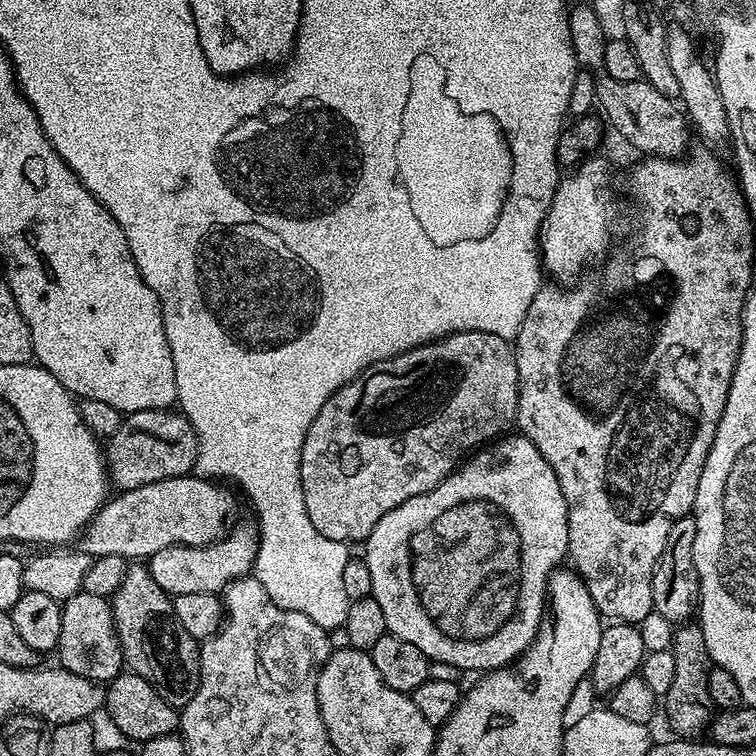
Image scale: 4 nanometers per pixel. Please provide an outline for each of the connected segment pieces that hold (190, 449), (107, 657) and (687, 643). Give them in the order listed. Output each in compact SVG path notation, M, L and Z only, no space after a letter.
M166 408L127 413L118 430L106 440L106 471L109 481L120 490L134 490L138 486L150 486L150 482L187 476L195 469L197 458L198 438L194 426L179 411Z
M80 591L63 601L62 634L56 648L60 652L59 667L70 670L70 674L82 674L97 682L107 682L120 675L125 667L124 651L116 637L116 623L112 617L112 605L105 597Z
M685 622L675 632L676 637L670 643L670 650L674 654L674 683L662 697L662 712L668 715L668 724L676 731L673 733L677 737L700 738L709 731L714 715L710 690L706 687L708 670L713 667L713 663L706 650L706 638L699 623Z

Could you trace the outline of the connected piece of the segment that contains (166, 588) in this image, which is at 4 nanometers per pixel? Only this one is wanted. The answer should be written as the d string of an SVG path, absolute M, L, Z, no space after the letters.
M255 523L240 524L231 529L228 535L213 544L206 546L170 546L166 550L158 550L149 557L148 567L151 577L162 590L172 597L182 594L202 594L203 592L223 593L228 585L241 580L256 567L258 554L258 528Z

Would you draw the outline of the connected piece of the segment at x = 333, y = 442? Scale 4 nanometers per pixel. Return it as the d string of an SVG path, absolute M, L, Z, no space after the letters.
M455 332L444 336L441 340L434 340L430 344L423 344L414 350L398 354L389 360L371 364L366 371L354 377L349 384L342 386L329 398L326 406L322 406L318 418L314 418L314 422L310 422L310 430L306 430L306 438L302 442L300 477L302 478L302 494L306 498L306 514L310 514L310 522L314 522L314 530L318 530L318 534L326 534L326 538L349 546L355 545L355 540L367 541L368 535L374 530L374 526L378 522L378 518L382 518L382 514L394 510L394 506L402 506L402 502L406 502L418 494L426 494L430 490L434 490L434 486L441 484L451 472L456 471L458 465L469 453L495 441L501 434L507 433L516 422L519 393L520 379L518 378L516 353L513 345L509 341L498 338L498 334Z

